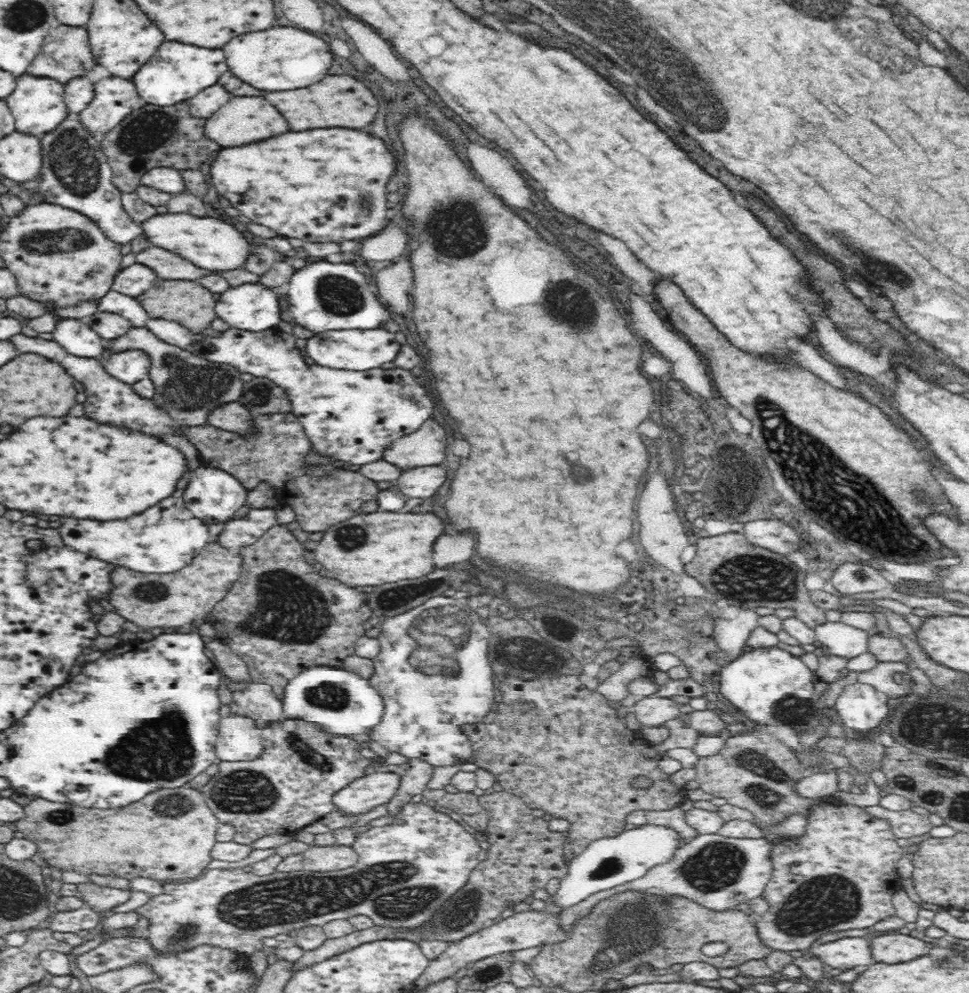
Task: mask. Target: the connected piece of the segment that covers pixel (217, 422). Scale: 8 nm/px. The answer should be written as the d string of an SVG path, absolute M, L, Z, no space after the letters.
M237 401L218 406L208 414L207 423L238 435L248 435L252 418L253 415Z

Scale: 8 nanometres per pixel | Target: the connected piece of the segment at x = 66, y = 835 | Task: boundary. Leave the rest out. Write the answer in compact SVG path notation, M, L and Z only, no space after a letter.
M178 788L150 793L144 800L116 810L78 807L71 804L55 803L46 798L32 799L24 809L25 826L14 827L36 844L38 854L56 872L76 870L84 875L118 876L132 881L135 878L148 878L161 883L177 882L198 877L212 862L212 847L217 843L216 833L221 823L206 804L206 797L200 790Z

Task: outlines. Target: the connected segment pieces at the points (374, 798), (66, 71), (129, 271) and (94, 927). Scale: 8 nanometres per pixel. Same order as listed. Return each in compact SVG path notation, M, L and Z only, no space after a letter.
M368 772L333 796L333 803L346 814L364 814L396 798L401 776L396 772Z
M64 24L50 30L40 54L34 58L26 72L34 76L54 78L62 84L66 84L74 76L88 74L96 64L88 46L86 28L74 28Z
M134 263L115 276L111 289L126 296L137 298L146 290L150 290L156 280L158 278L150 268L146 268L140 263Z
M83 906L71 912L58 912L52 918L50 925L43 927L56 933L77 933L79 930L97 931L103 916L88 906Z

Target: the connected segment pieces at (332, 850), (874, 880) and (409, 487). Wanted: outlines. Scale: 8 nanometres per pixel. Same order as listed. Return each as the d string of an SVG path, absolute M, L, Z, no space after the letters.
M326 845L308 847L302 853L304 870L314 872L342 870L354 866L357 863L357 852L351 846Z
M839 801L814 804L802 836L786 837L772 843L770 858L773 874L762 898L768 904L766 914L755 920L757 936L771 951L802 951L815 945L820 936L838 930L871 928L896 915L891 897L899 889L898 860L905 853L896 843L891 825L886 820L870 817L856 804Z
M422 466L406 470L396 481L408 498L428 498L446 482L446 470L440 466Z

